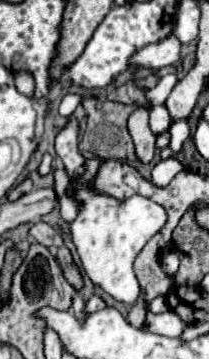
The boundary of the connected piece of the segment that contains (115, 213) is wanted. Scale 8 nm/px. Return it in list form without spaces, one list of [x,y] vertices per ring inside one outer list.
[[[88,159],[86,177],[78,177],[78,181],[74,181],[72,195],[80,205],[80,213],[70,227],[72,239],[88,277],[114,299],[126,305],[134,305],[140,293],[132,263],[142,247],[148,243],[148,239],[154,237],[154,233],[158,233],[158,229],[162,229],[162,225],[166,223],[166,211],[158,203],[140,195],[132,196],[122,203],[94,191],[94,173],[98,171],[100,163],[102,161],[98,159]]]

